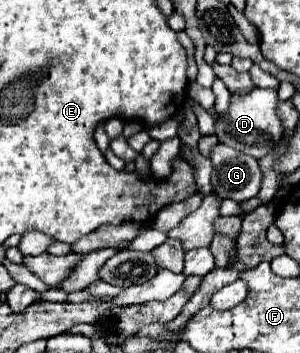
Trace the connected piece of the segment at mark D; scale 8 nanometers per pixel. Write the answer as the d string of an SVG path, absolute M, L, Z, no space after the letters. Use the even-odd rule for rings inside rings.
M254 87L248 93L232 93L230 107L224 115L218 115L214 109L210 111L210 115L214 117L214 129L216 129L218 141L232 149L244 151L246 155L252 155L256 159L264 157L268 151L272 151L276 143L280 143L284 133L282 121L276 115L276 105L278 105L278 97L274 89Z

